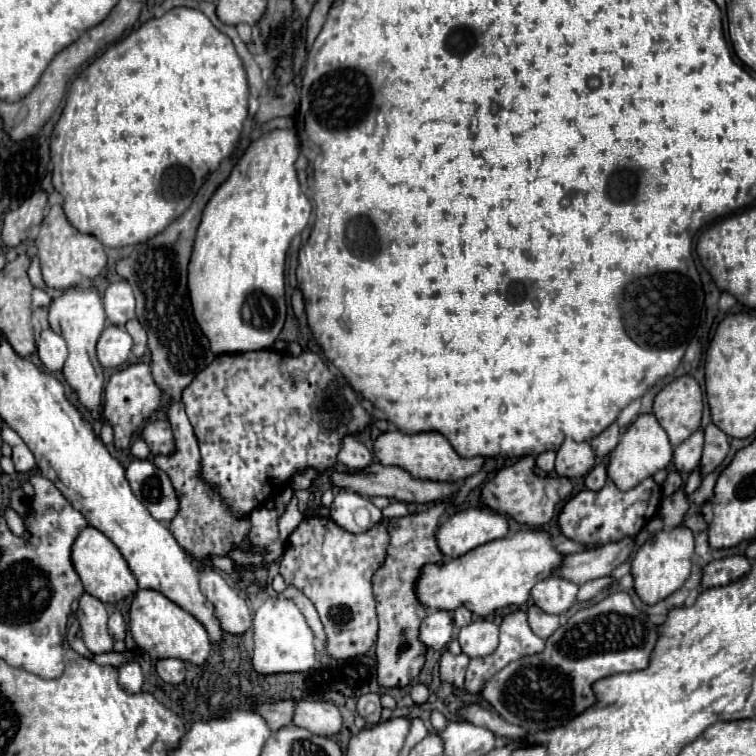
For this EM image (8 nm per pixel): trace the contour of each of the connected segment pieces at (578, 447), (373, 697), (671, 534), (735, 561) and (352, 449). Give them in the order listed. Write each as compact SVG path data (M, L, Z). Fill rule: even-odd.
M565 439L557 451L555 471L559 477L579 479L585 477L595 465L595 453L589 443L577 443L573 439Z
M369 693L369 695L363 695L363 697L357 699L357 714L362 717L379 717L378 720L376 718L365 718L366 723L369 725L380 721L382 709L377 693Z
M685 525L673 529L661 529L651 535L635 553L631 563L631 575L635 579L635 591L645 605L655 605L673 591L677 591L691 573L693 533Z
M733 555L727 559L711 561L703 571L703 587L727 585L741 579L751 571L751 561L745 555Z
M347 437L347 441L343 441L343 449L339 453L339 461L343 465L347 465L349 469L367 469L373 463L373 455L355 437Z

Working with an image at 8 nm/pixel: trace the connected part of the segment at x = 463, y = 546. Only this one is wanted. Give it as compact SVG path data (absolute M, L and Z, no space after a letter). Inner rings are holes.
M465 509L439 527L437 541L445 557L457 559L483 543L505 537L507 531L509 523L505 515L487 509Z

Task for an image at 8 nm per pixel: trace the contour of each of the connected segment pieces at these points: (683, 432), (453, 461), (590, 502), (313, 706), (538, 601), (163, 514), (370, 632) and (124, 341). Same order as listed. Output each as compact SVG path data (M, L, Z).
M683 375L665 385L653 403L653 415L663 425L673 447L681 445L691 433L701 427L703 393L699 395L699 383Z
M387 431L379 435L375 441L375 459L381 465L395 465L405 469L413 477L431 481L463 481L469 475L477 473L485 463L485 457L473 457L473 459L459 457L451 447L451 443L441 433L435 431L415 433L415 435L407 435L401 431Z
M609 479L607 485L597 493L585 489L573 499L569 499L559 515L559 527L569 539L585 543L587 547L597 547L611 541L619 541L623 537L635 537L641 531L643 523L657 515L659 505L661 487L653 479L645 479L641 485L629 491L617 489L617 485Z
M299 701L293 723L315 735L333 737L343 727L343 717L333 703L325 701Z
M547 577L545 581L537 583L531 591L531 597L537 607L545 613L565 613L577 597L579 587L563 577Z
M135 459L127 467L127 479L135 497L159 521L171 521L179 511L179 499L167 477L151 461Z
M305 517L285 543L279 573L285 583L309 597L327 633L327 651L335 659L365 655L377 641L377 611L371 577L387 555L387 525L373 525L365 533L349 533L327 517Z
M109 325L97 341L97 359L103 367L121 367L127 361L131 347L131 335L123 327Z

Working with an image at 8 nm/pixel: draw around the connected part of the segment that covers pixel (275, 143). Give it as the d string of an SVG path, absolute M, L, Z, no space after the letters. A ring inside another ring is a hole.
M275 129L269 135L263 135L261 139L251 141L251 145L247 147L245 155L241 157L239 165L235 165L235 169L231 171L229 179L213 193L213 197L209 199L209 203L203 209L203 219L199 223L199 229L197 229L195 247L193 247L191 263L189 263L189 297L191 297L191 307L193 307L195 321L199 323L199 327L205 333L205 337L209 339L211 351L215 355L219 355L219 353L245 353L245 351L269 349L275 343L275 339L277 339L277 335L279 335L279 331L281 331L281 327L285 323L286 298L285 273L283 271L285 271L287 249L289 249L293 237L303 231L303 227L309 223L309 217L311 217L311 203L303 195L303 191L299 187L299 181L297 181L295 167L293 167L297 155L299 155L299 139L297 139L297 133L289 131L289 129Z

